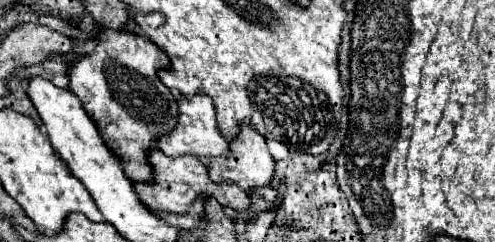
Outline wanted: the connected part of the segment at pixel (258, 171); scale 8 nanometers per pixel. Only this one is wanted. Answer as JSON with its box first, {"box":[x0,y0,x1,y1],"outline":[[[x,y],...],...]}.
{"box":[209,125,275,189],"outline":[[[243,125],[241,133],[235,141],[231,141],[231,157],[217,157],[209,163],[209,177],[215,183],[237,183],[243,189],[267,187],[275,177],[275,159],[267,149],[267,139],[261,137],[253,127]]]}

